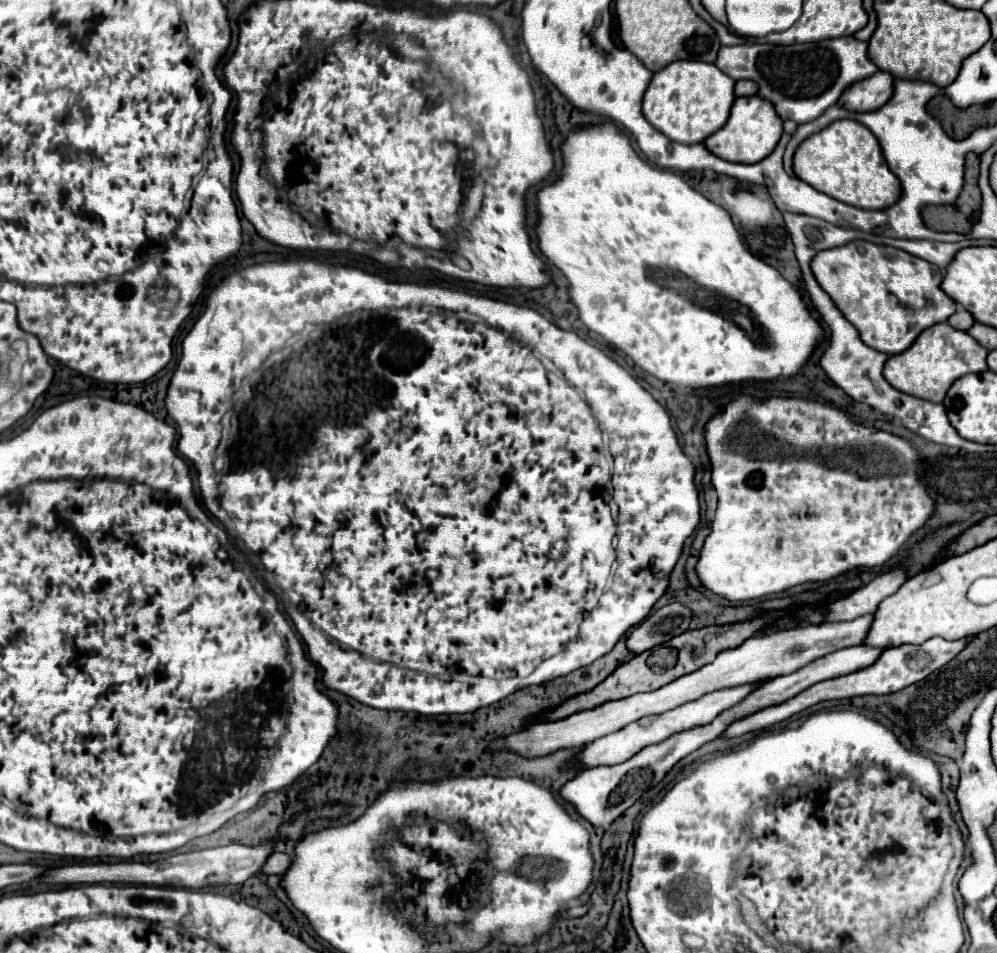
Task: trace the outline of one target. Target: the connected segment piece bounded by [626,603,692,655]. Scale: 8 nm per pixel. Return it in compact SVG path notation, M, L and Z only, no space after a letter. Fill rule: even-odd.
M670 603L644 619L626 639L626 649L630 655L640 655L672 637L688 631L692 621L692 611L680 603Z

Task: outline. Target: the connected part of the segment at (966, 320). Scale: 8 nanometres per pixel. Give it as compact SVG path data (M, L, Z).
M960 309L960 311L956 311L956 313L954 313L954 315L948 319L948 323L950 323L954 329L968 331L968 329L972 327L974 319L972 319L972 315L970 315L966 309Z

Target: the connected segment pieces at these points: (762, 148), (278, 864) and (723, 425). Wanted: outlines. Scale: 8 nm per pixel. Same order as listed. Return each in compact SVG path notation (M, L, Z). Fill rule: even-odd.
M758 95L738 97L730 109L730 117L722 129L704 139L704 147L716 157L732 163L756 163L772 153L782 135L782 119L772 109L772 103Z
M272 853L268 857L268 861L264 861L264 865L262 865L262 873L266 873L266 875L280 875L280 873L284 873L284 869L288 869L288 863L290 863L290 855L286 855L286 853Z
M740 393L718 415L708 419L708 423L704 425L704 437L706 437L706 451L712 465L712 485L718 493L718 509L712 521L712 531L704 541L700 559L696 563L696 575L708 591L732 603L744 603L744 601L760 599L766 595L778 595L802 583L822 583L828 579L836 579L858 567L880 567L888 563L892 557L896 557L898 551L904 547L904 543L918 529L922 529L928 523L928 519L936 513L936 503L928 495L926 485L918 477L920 455L916 447L904 437L898 437L886 431L868 429L850 421L846 413L834 405L826 405L814 399L800 399L800 397L768 397L760 401L752 395Z

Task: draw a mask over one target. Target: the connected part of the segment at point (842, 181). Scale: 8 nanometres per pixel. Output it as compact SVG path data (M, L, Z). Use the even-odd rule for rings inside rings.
M852 119L834 121L828 129L804 139L794 153L792 169L798 179L816 191L860 209L884 209L894 205L900 197L898 177L888 169L876 137L862 123Z

